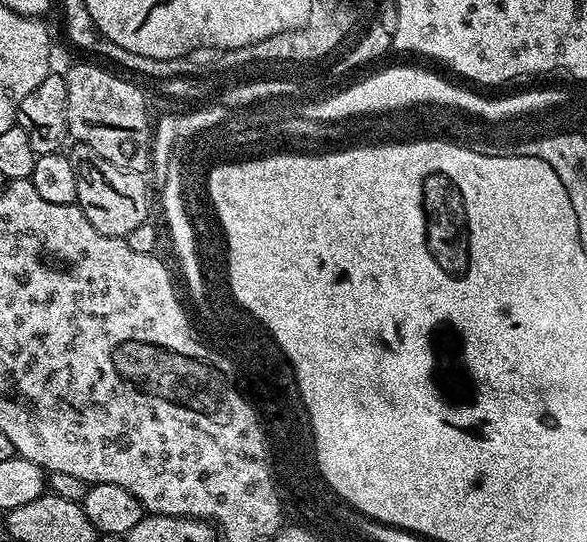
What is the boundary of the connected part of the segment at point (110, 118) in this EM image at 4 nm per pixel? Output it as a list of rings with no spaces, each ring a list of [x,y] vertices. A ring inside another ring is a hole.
[[[81,62],[64,71],[69,132],[76,141],[95,148],[103,160],[111,160],[111,164],[132,174],[144,175],[151,166],[154,135],[151,115],[145,107],[146,95],[141,94],[135,83],[117,74],[89,62]]]

